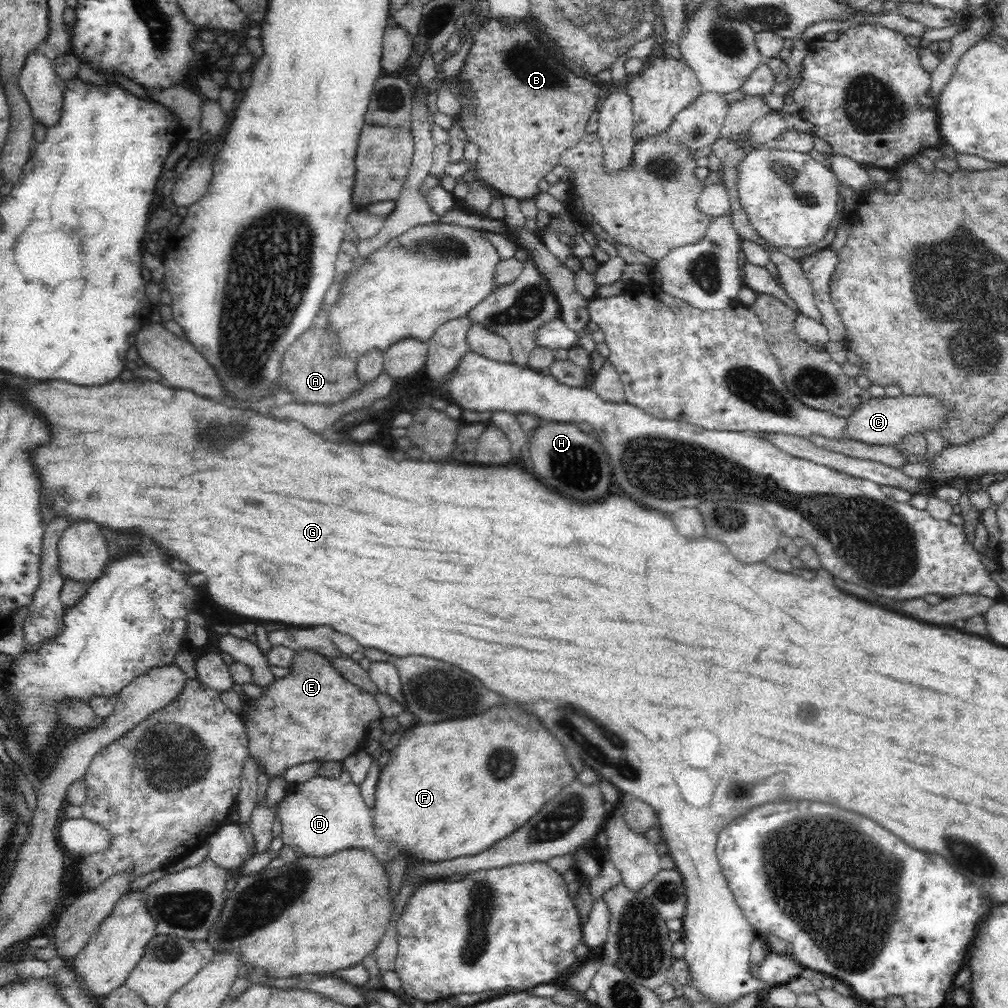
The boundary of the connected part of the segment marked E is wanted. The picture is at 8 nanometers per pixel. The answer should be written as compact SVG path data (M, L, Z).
M309 649L294 652L290 674L262 688L262 696L258 700L250 700L248 708L244 708L243 723L250 742L247 746L249 756L256 761L257 770L263 770L268 779L282 777L291 766L307 762L342 762L364 748L368 723L383 718L375 696L356 688L328 660L325 655Z

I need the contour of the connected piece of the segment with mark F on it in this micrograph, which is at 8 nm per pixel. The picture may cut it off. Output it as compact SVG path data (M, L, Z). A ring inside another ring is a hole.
M514 702L500 706L500 710L488 710L482 718L474 716L438 724L415 722L390 751L390 756L377 780L374 808L371 808L373 833L376 838L406 848L419 862L437 863L484 852L494 842L524 826L548 799L577 778L560 741Z

